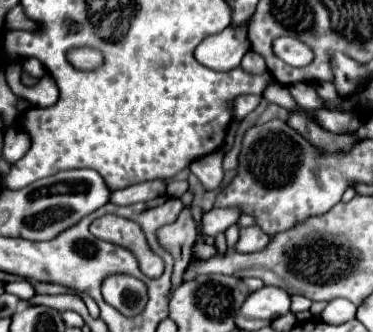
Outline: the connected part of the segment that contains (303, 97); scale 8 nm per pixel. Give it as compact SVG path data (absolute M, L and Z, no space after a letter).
M295 83L289 87L289 93L293 95L293 99L307 111L319 111L319 109L327 109L323 99L315 93L313 87L309 87L307 83Z

